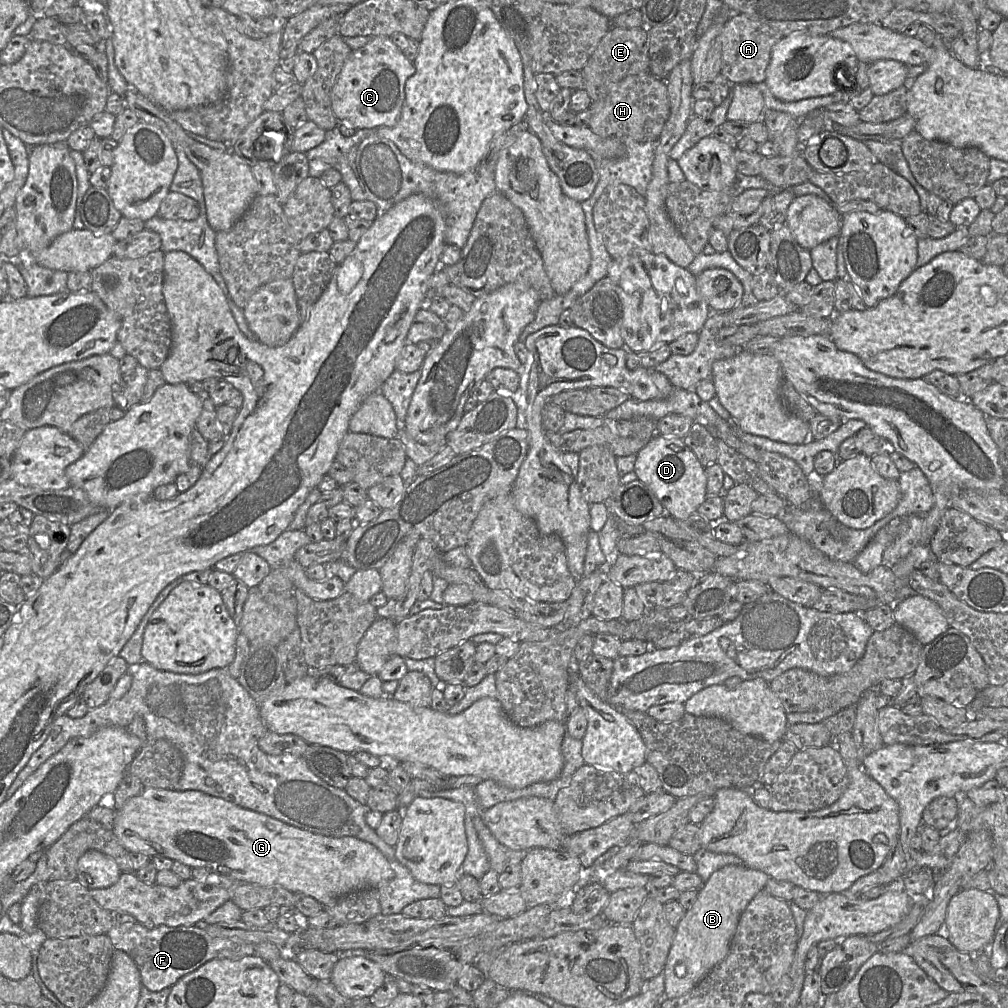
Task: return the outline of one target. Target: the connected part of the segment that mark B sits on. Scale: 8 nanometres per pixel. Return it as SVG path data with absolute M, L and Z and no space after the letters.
M726 865L712 873L698 890L693 906L675 928L664 967L665 995L678 998L693 989L729 953L739 918L755 895L765 888L769 876L747 866Z

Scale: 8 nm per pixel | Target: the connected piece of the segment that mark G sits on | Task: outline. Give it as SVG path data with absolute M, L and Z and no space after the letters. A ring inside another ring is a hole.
M143 788L140 794L115 811L112 830L128 852L163 856L190 868L205 867L211 872L249 884L281 886L293 893L311 896L324 907L334 905L350 892L377 888L394 877L389 861L368 842L351 836L334 838L315 834L195 790Z

